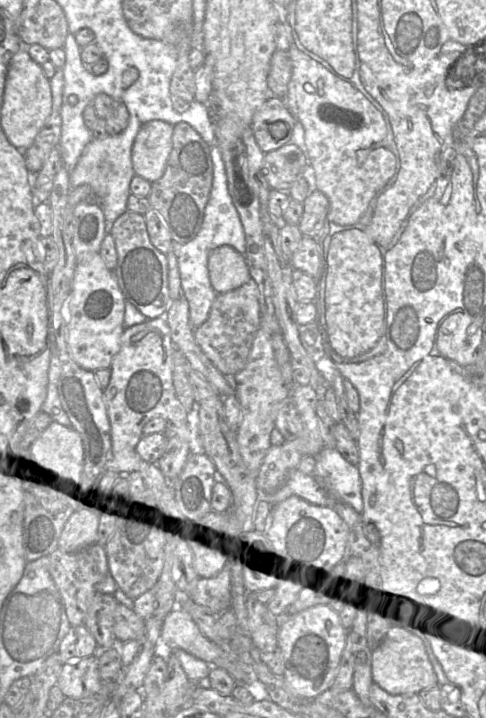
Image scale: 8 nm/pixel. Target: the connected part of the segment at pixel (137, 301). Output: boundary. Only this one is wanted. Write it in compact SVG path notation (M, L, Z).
M126 211L115 220L109 233L115 240L118 256L113 273L125 301L136 307L147 319L164 317L171 304L167 255L151 243L144 215Z

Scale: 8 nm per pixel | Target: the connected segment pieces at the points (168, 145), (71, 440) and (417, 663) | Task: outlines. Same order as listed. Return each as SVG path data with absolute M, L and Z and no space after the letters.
M161 120L144 124L132 148L132 165L135 175L149 182L160 179L172 150L174 125Z
M52 421L31 443L29 457L36 471L54 491L70 496L76 489L82 473L84 450L82 439L74 429Z
M390 629L382 643L372 652L373 683L392 695L418 694L427 688L440 687L423 645L404 631Z

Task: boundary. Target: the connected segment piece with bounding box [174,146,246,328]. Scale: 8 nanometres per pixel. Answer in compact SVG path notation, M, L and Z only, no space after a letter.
M218 146L211 147L213 162L213 183L210 199L205 208L205 217L197 236L185 244L175 244L174 253L177 256L178 270L183 295L189 304L189 318L196 328L202 325L209 317L213 303L218 296L213 289L208 272L208 257L211 251L220 246L231 246L239 253L244 254L246 248L245 232L228 191L227 176L222 153Z

